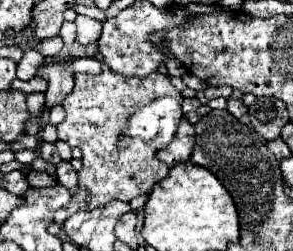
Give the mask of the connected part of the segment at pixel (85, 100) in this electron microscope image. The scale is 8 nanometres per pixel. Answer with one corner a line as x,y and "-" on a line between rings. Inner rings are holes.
103,65
99,75
77,73
71,95
63,99
67,117
57,125
57,133
61,141
83,151
83,169
79,171
77,193
67,207
55,213
55,221
63,225
77,211
95,209
113,199
131,201
137,195
149,193
155,181
161,181
169,171
155,153
171,143
183,117
181,103
183,97
173,87
169,75
123,77
107,69
107,65

